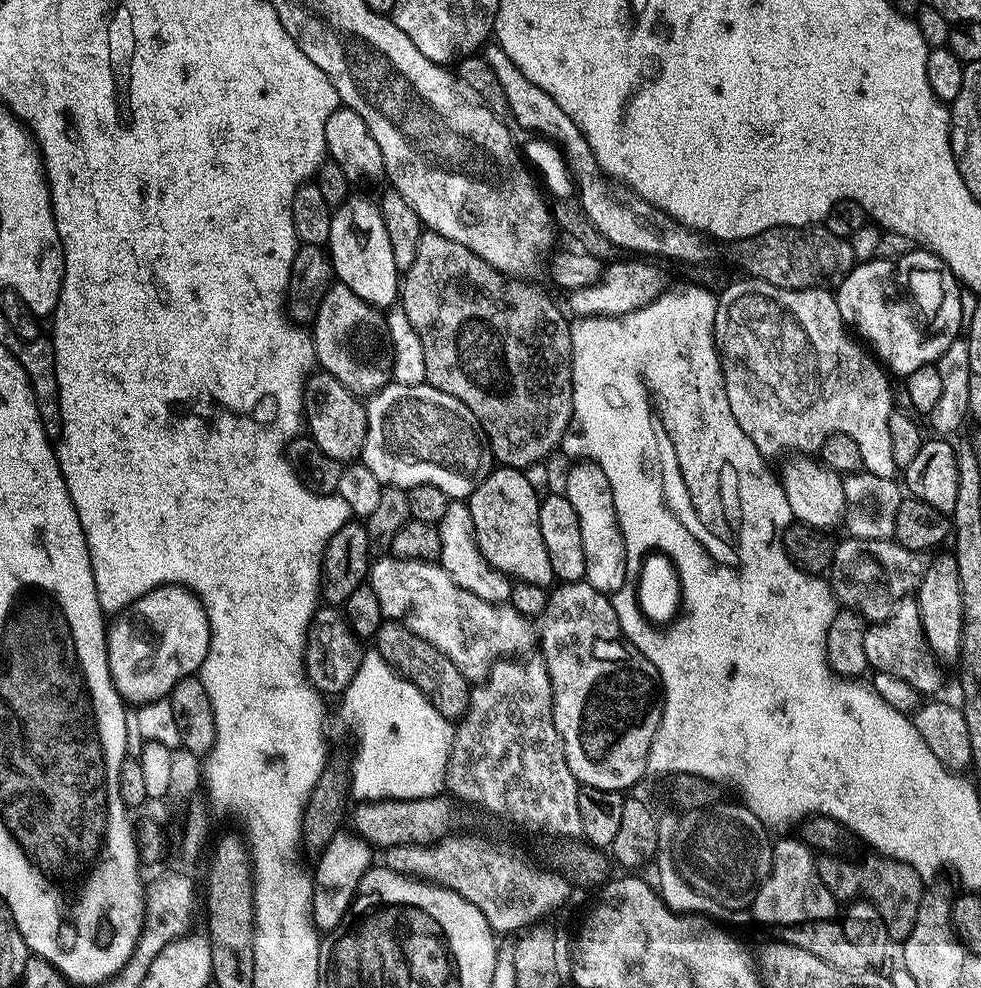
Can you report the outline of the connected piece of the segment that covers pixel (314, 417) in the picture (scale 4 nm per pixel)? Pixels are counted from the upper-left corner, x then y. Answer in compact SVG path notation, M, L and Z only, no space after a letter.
M316 370L309 375L304 382L304 407L302 420L306 425L307 435L312 437L313 442L322 449L330 458L341 462L356 460L362 449L368 429L368 410L363 403L358 401L357 393L351 392L331 372Z

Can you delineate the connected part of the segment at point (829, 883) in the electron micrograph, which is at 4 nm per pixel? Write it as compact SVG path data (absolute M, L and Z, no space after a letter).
M824 854L817 859L816 865L822 882L832 891L833 896L856 896L861 892L872 899L876 907L875 915L883 920L888 939L902 942L914 930L914 918L918 918L918 906L926 895L926 881L906 862L891 860L888 856L872 854L869 860L860 860L851 864L848 860L839 860L839 855Z

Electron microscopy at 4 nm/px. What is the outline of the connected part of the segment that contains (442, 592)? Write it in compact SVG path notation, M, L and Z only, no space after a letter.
M384 554L381 560L373 559L370 564L370 586L378 594L378 606L385 620L399 620L420 638L426 638L469 682L483 680L480 675L480 648L460 648L456 644L456 608L464 600L456 600L456 584L448 584L450 574L439 563L426 560L403 560L391 554Z

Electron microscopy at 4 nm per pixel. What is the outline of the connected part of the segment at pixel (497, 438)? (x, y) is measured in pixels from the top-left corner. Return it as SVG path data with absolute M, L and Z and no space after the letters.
M431 230L421 231L420 241L418 242L418 254L414 258L414 262L411 266L406 269L403 269L402 279L400 282L400 290L398 293L398 304L399 307L404 309L406 318L410 318L410 326L414 326L414 334L418 334L418 338L422 342L422 358L426 358L426 374L424 375L425 381L430 386L434 386L438 390L442 390L442 394L450 394L454 398L458 398L458 402L462 402L469 410L474 414L474 418L478 421L480 426L480 431L482 433L483 439L486 441L487 451L492 453L492 459L497 465L506 467L506 468L518 468L521 470L527 470L531 464L538 464L544 461L547 461L549 458L548 455L552 451L559 449L561 447L564 432L568 428L568 423L572 420L572 330L570 327L570 320L567 315L562 311L560 313L560 308L539 288L536 284L531 284L528 280L520 280L519 275L516 274L505 274L500 272L494 266L490 266L490 262L486 262L482 258L478 258L478 254L474 254L474 250L466 250L466 246L462 246L462 242L454 242L450 238L446 238L442 234Z

